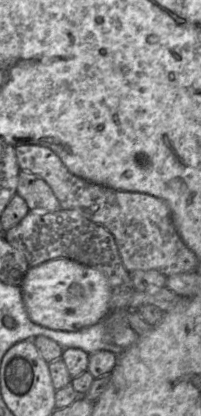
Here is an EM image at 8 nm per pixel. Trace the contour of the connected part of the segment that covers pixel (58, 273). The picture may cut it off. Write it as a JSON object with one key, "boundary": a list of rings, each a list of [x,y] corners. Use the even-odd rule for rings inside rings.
{"boundary":[[[68,258],[29,267],[20,287],[29,318],[49,329],[76,332],[95,325],[111,312],[111,287],[106,276],[98,269]]]}

